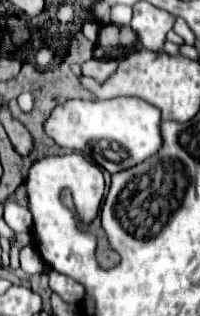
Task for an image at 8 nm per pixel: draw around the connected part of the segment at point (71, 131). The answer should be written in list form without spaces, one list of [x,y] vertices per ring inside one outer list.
[[[113,98],[113,100],[69,100],[57,106],[45,122],[45,132],[59,144],[89,156],[103,166],[109,174],[127,170],[145,162],[163,146],[161,114],[155,106],[139,98]]]

